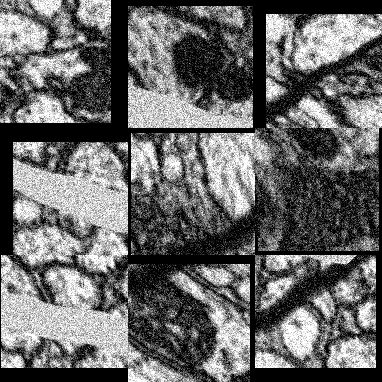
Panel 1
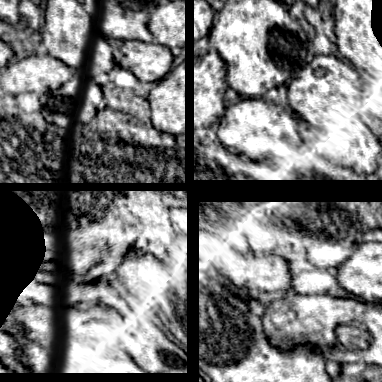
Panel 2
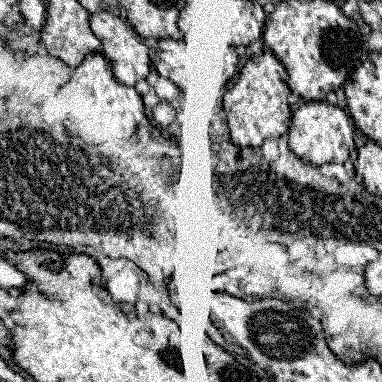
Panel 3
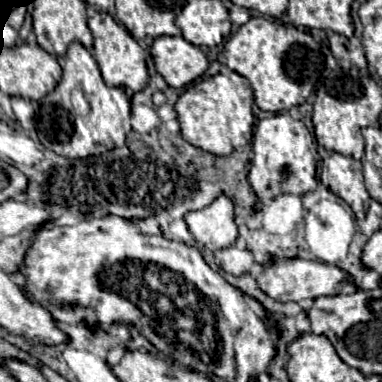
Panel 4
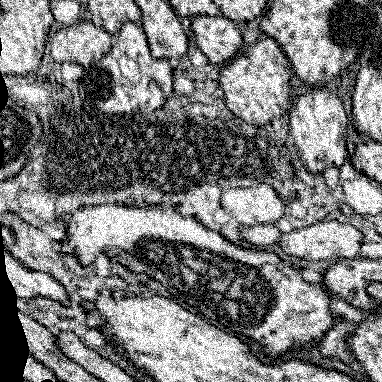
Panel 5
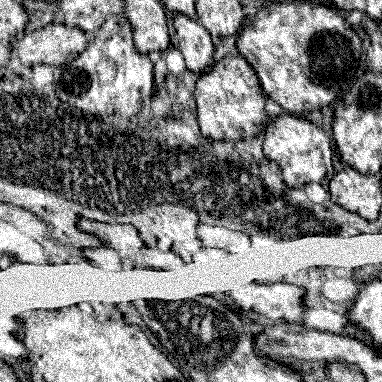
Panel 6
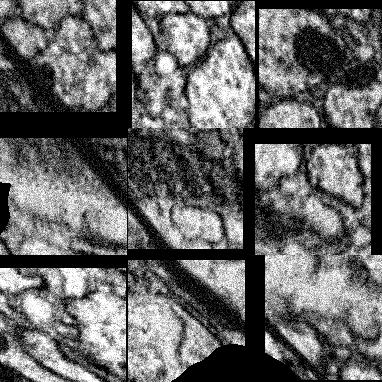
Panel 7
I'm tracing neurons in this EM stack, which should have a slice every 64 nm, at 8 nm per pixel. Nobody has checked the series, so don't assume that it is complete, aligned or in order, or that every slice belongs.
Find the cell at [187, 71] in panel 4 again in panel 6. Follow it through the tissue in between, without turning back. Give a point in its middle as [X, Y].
[196, 44]

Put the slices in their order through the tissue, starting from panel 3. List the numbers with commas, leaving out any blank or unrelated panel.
3, 2, 6, 7, 5, 1, 4

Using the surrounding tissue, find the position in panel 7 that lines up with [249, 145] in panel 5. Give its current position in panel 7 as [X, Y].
[192, 161]

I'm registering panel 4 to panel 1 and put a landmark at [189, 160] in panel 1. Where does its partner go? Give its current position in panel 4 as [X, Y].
[163, 115]

